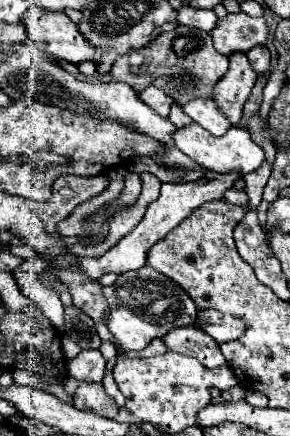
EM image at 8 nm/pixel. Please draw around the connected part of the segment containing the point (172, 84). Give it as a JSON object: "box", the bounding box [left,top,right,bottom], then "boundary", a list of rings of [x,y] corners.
{"box":[110,25,228,105],"boundary":[[[178,25],[170,33],[158,35],[152,43],[148,43],[148,47],[120,55],[110,69],[110,81],[128,83],[138,93],[150,85],[156,85],[164,89],[178,105],[184,105],[194,95],[212,97],[214,83],[226,71],[228,71],[228,57],[220,55],[214,49],[210,33]]]}

